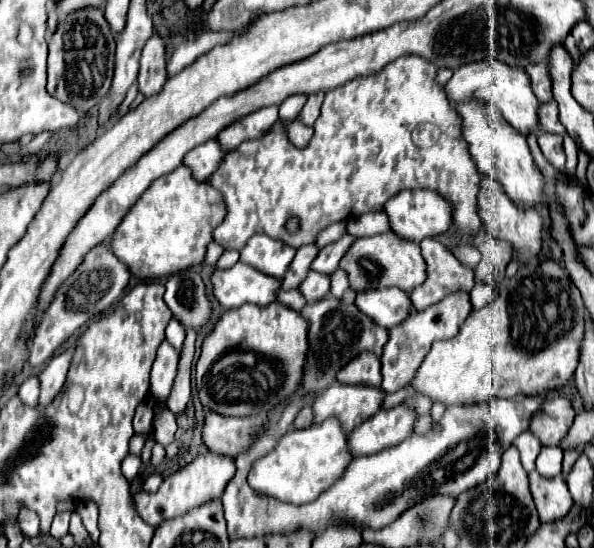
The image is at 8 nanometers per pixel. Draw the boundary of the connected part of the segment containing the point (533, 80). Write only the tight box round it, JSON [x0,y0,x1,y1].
[524,63,552,103]

